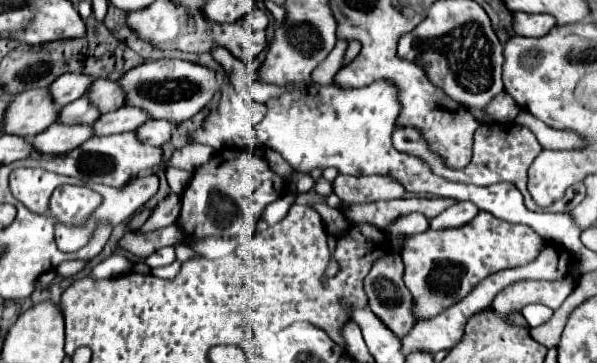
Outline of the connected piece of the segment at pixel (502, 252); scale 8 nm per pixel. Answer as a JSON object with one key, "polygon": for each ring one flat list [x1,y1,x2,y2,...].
{"polygon":[[479,211,467,225,453,229,427,229,405,239,405,283,415,299,417,319,429,319,461,301,479,281,501,269,525,265,539,253,543,239,531,227,503,223,487,211]]}

